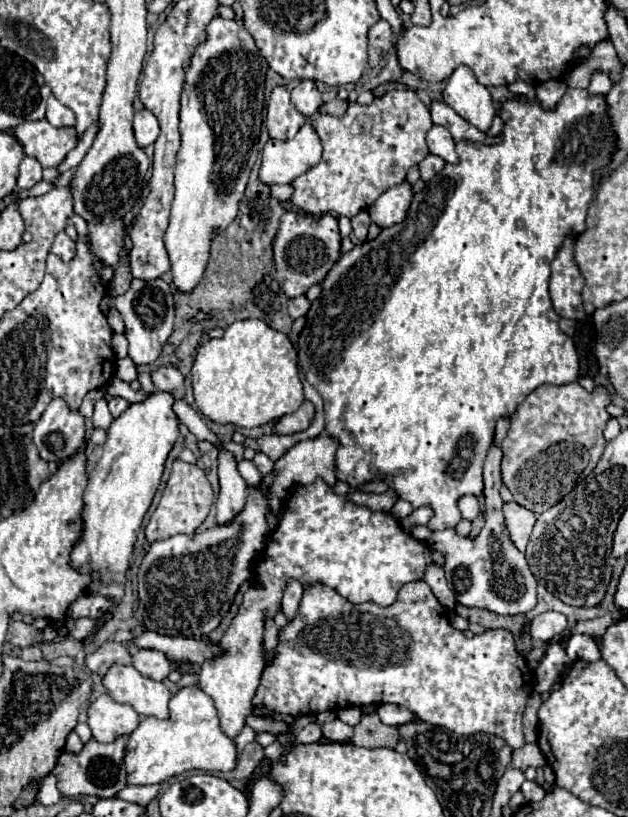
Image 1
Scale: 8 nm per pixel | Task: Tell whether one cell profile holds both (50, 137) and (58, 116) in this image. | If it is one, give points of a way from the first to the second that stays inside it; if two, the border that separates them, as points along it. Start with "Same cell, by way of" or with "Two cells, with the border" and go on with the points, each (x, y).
Two cells, with the border (46, 119), (54, 127), (57, 128), (75, 127)

